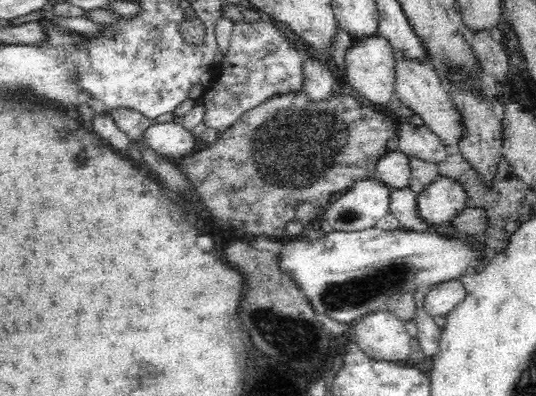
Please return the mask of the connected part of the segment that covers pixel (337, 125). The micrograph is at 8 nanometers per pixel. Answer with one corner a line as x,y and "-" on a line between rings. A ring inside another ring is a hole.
344,89
341,94
337,94
337,92
335,92
335,94
331,93
324,99
312,99
303,91
289,92
268,98
263,104
253,108
253,110
247,111
236,123
233,123
233,126
231,126
229,130
220,134
216,142
208,146
202,146
199,151
182,157
179,160
178,166
181,172
190,180
192,188
195,188
197,194
199,194
201,202
205,204
206,210
213,216
219,218
219,220
223,220
223,222
226,220
231,226
235,226
235,228
241,230
241,232
250,232
254,236
259,235
269,237
270,239
276,239
277,237
285,236
285,234
287,234
285,226
288,222
295,220
295,218
289,218
289,216
293,216
293,212
284,211
286,206
292,207
295,216
295,205
301,201
307,201
317,208
325,207
341,193
344,193
346,189
349,188
349,185
353,184
354,180
360,179
361,177
377,179
377,161
382,154
388,151
387,142
396,135
399,121
400,120
386,108
379,108
371,105
361,96
344,92

